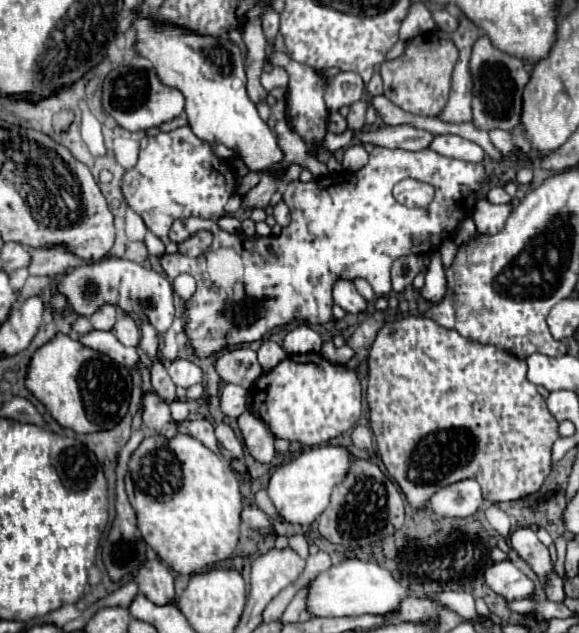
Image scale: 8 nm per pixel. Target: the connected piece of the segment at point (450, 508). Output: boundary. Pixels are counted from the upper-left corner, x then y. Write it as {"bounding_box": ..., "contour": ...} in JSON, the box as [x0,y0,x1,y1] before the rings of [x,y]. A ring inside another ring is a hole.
{"bounding_box":[429,480,483,518],"contour":[[[459,480],[443,486],[429,498],[429,508],[439,516],[469,518],[483,506],[483,496],[477,480]]]}

